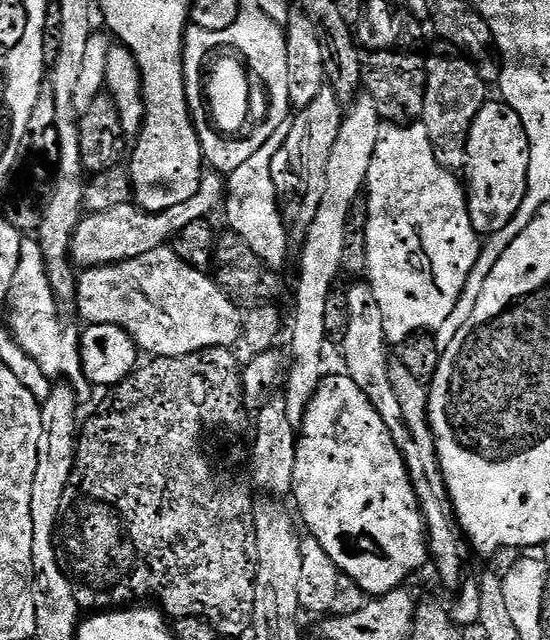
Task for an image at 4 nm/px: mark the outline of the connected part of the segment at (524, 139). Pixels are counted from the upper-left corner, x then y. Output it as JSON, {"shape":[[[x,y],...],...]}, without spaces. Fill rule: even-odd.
{"shape":[[[489,100],[478,112],[468,137],[468,164],[466,193],[470,224],[474,224],[477,234],[487,236],[502,232],[514,212],[522,208],[526,196],[526,176],[530,172],[530,144],[518,112],[503,100]]]}

